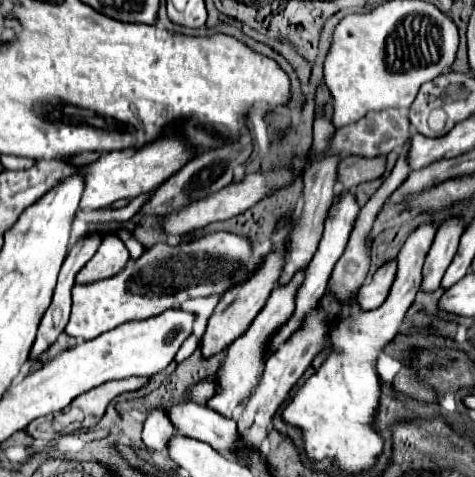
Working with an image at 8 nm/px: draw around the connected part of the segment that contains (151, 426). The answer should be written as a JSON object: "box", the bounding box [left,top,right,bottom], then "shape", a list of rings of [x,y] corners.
{"box":[142,409,176,451],"shape":[[[156,409],[146,417],[142,441],[148,449],[160,451],[160,449],[166,449],[166,443],[174,433],[176,433],[176,429],[170,425],[170,419],[160,409]]]}

